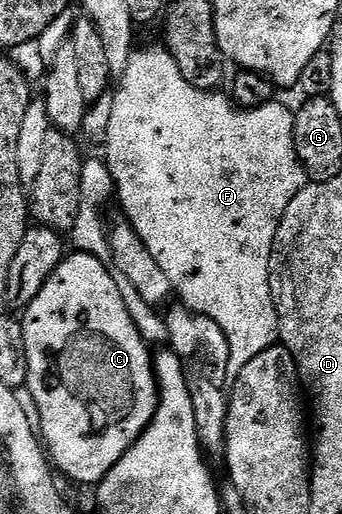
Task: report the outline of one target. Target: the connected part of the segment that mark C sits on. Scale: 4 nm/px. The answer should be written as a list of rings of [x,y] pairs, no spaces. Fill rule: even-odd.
[[[80,253],[66,254],[55,269],[55,273],[51,273],[51,277],[43,285],[43,289],[39,289],[37,296],[25,308],[23,337],[27,345],[27,369],[29,370],[27,385],[35,397],[35,405],[39,405],[39,417],[41,418],[39,433],[47,448],[48,458],[58,472],[61,470],[67,478],[74,479],[77,483],[90,483],[90,485],[100,483],[105,478],[105,474],[127,453],[127,449],[132,447],[133,442],[145,432],[145,427],[153,420],[153,415],[157,411],[157,381],[153,377],[150,348],[142,339],[139,329],[135,329],[135,321],[131,321],[131,313],[127,313],[123,293],[119,293],[119,285],[115,285],[113,271],[107,266],[106,260]]]

